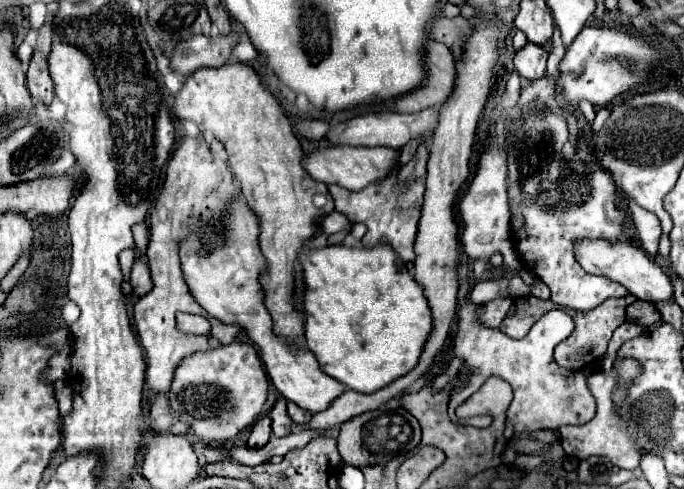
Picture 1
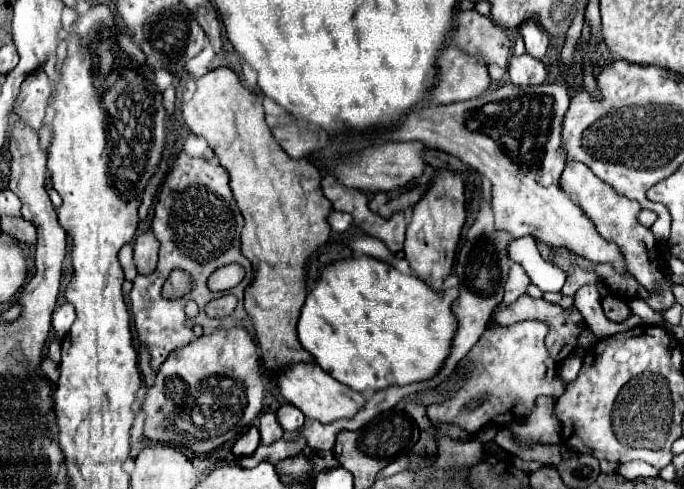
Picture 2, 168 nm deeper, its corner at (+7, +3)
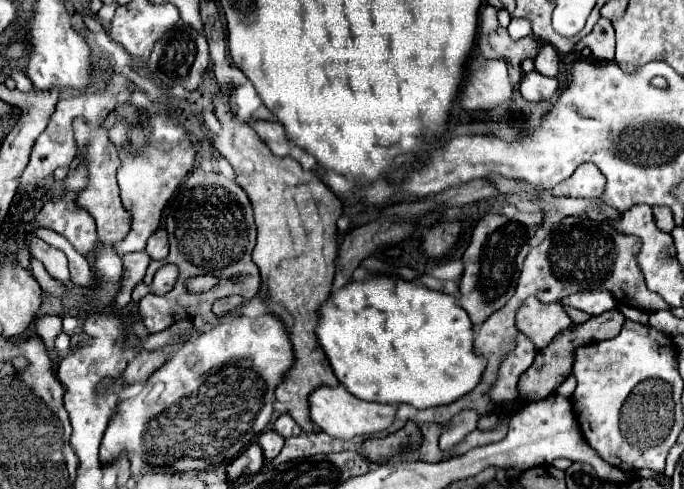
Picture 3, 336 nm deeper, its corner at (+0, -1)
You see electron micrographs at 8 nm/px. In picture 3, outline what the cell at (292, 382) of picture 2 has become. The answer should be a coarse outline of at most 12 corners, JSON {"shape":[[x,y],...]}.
{"shape":[[342,385],[310,393],[310,419],[332,437],[386,429],[396,405]]}

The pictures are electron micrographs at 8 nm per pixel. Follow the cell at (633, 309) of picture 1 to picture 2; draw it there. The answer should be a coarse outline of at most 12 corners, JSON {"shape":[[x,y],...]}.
{"shape":[[615,295],[603,299],[607,319],[623,321],[631,309]]}

